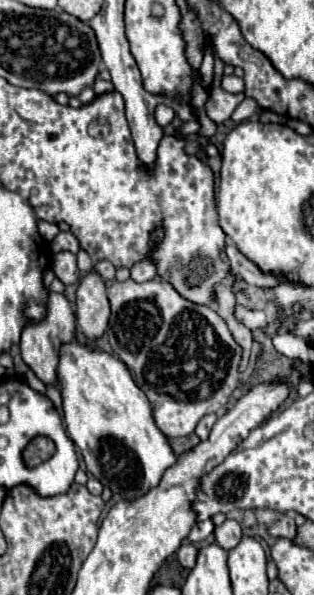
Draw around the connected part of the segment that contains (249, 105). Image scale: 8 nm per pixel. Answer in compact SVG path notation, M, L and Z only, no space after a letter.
M246 97L238 107L236 107L236 111L232 113L232 119L236 121L236 123L240 123L240 121L246 121L246 119L252 119L254 115L260 115L262 113L262 109L260 109L260 105L254 101L254 99L250 99L250 97Z

